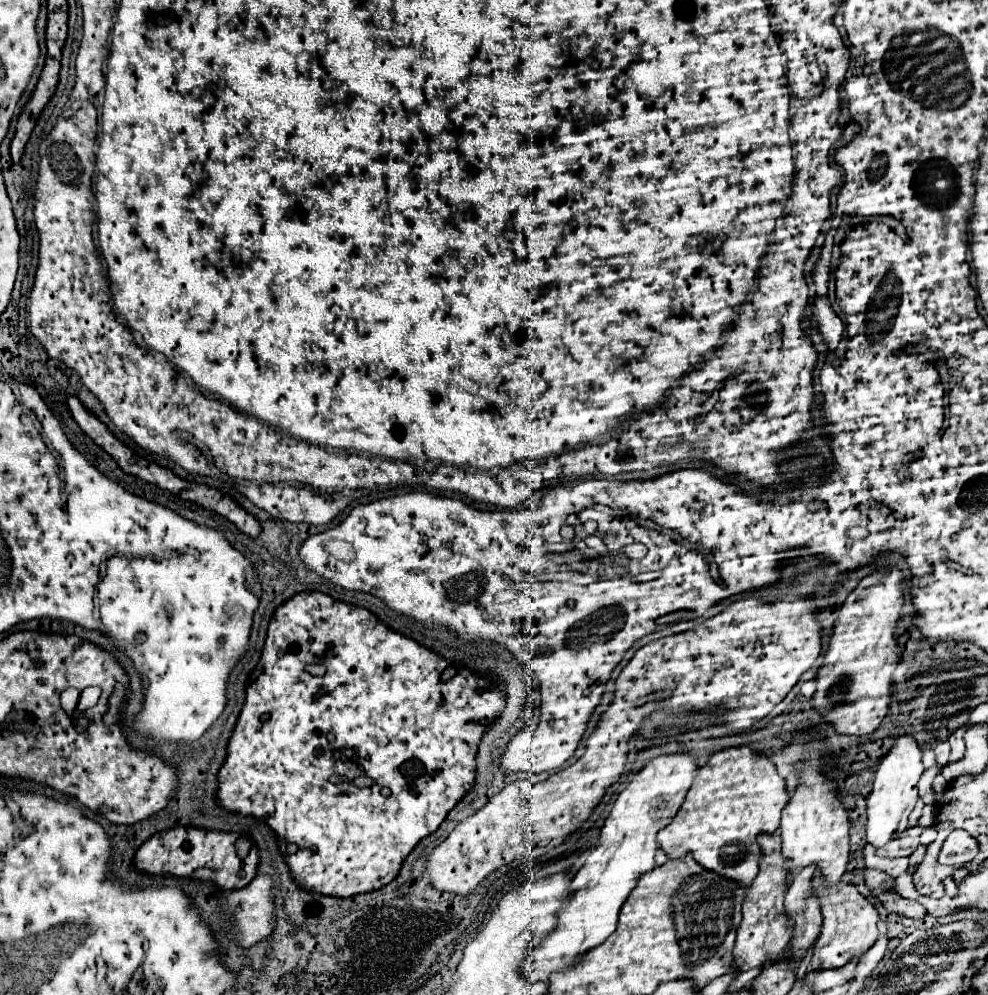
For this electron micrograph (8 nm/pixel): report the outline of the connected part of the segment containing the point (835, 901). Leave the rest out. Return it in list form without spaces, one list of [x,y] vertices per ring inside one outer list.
[[[818,875],[814,879],[814,893],[820,897],[820,907],[822,907],[822,931],[814,947],[814,957],[810,961],[808,971],[814,969],[832,969],[832,967],[842,967],[846,965],[852,957],[860,957],[878,937],[878,911],[874,905],[860,895],[856,885],[844,885],[842,881],[836,885],[826,885],[818,881]]]

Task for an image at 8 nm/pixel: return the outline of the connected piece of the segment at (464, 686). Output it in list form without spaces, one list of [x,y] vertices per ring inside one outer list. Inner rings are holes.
[[[304,591],[284,601],[272,615],[268,623],[268,635],[258,661],[260,675],[246,689],[246,699],[236,721],[236,727],[230,735],[226,759],[218,771],[218,791],[216,801],[230,813],[244,817],[254,817],[264,821],[278,839],[280,853],[288,857],[288,869],[294,883],[308,891],[330,897],[352,897],[358,893],[368,893],[388,885],[404,861],[404,857],[414,849],[414,845],[434,833],[440,823],[446,819],[448,811],[464,797],[464,793],[474,783],[476,773],[476,749],[482,733],[488,725],[500,717],[504,709],[504,687],[470,673],[468,669],[454,667],[450,661],[438,657],[430,649],[418,645],[416,641],[394,633],[384,623],[380,623],[368,609],[346,605],[334,601],[330,595],[320,591]],[[306,665],[324,665],[324,677],[314,677],[306,671]]]

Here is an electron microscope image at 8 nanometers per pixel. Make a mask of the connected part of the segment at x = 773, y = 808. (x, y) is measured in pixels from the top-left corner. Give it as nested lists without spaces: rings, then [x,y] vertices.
[[[746,745],[716,751],[708,763],[698,769],[672,823],[658,831],[658,843],[670,859],[684,857],[686,851],[692,851],[702,867],[714,869],[732,881],[742,881],[742,885],[750,885],[762,857],[756,835],[774,833],[778,829],[786,799],[784,779],[764,753],[756,753]]]

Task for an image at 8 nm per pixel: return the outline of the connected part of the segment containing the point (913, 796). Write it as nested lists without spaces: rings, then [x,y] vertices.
[[[912,735],[894,737],[894,745],[880,759],[874,789],[868,797],[868,823],[866,823],[866,839],[874,847],[886,845],[890,839],[898,837],[904,829],[908,829],[908,815],[918,801],[918,779],[924,773],[922,765],[922,747],[914,741]]]

